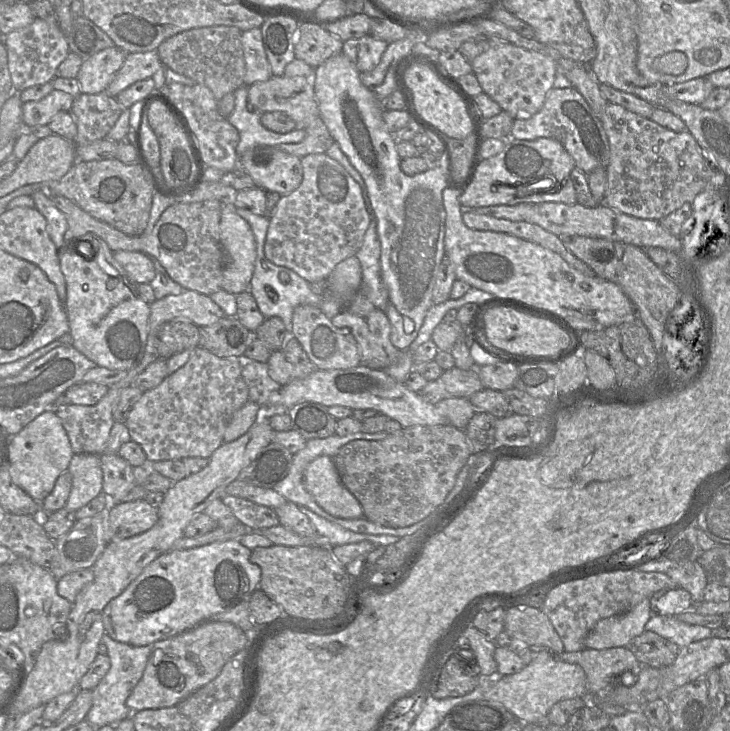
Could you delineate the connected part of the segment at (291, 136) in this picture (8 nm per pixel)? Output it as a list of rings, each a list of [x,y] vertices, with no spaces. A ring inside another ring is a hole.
[[[242,86],[234,92],[235,107],[232,114],[227,118],[240,136],[239,144],[236,148],[238,158],[250,148],[257,146],[279,146],[284,143],[301,142],[306,131],[303,128],[296,128],[285,134],[280,134],[268,130],[261,123],[259,112],[250,112],[248,105],[248,87]]]

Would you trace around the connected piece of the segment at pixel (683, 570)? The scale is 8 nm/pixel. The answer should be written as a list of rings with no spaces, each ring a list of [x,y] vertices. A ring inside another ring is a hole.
[[[697,560],[669,569],[666,574],[678,587],[689,592],[694,604],[704,601],[704,589],[708,584],[708,578]]]

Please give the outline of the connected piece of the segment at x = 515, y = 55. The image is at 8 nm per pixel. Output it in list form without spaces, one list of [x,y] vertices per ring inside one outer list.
[[[488,39],[488,48],[470,63],[483,92],[514,119],[529,118],[541,110],[557,72],[551,57],[500,39]]]

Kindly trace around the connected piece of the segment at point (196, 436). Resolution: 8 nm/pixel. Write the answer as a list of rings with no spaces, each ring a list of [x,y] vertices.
[[[198,346],[184,366],[168,375],[157,387],[143,393],[128,413],[125,425],[131,440],[143,449],[147,463],[187,457],[209,459],[224,443],[223,435],[232,415],[250,400],[248,386],[242,377],[243,364],[242,359],[220,358]]]

